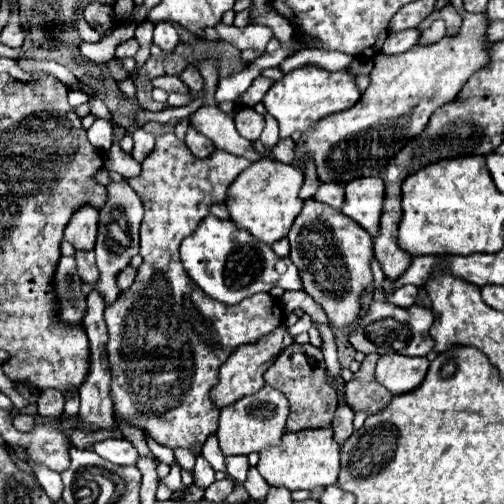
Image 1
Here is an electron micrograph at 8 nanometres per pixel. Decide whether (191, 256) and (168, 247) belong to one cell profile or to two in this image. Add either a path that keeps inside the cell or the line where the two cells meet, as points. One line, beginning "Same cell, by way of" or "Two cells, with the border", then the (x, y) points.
Two cells, with the border (211, 213), (198, 224), (198, 227), (192, 234), (187, 235), (182, 240), (179, 255), (183, 271), (186, 271), (188, 276), (210, 298), (221, 302)

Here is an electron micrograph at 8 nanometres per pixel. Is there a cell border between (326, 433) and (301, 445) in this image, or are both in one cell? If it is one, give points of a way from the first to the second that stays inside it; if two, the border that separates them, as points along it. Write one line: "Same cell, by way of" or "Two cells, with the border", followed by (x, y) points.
Same cell, by way of (314, 435)

